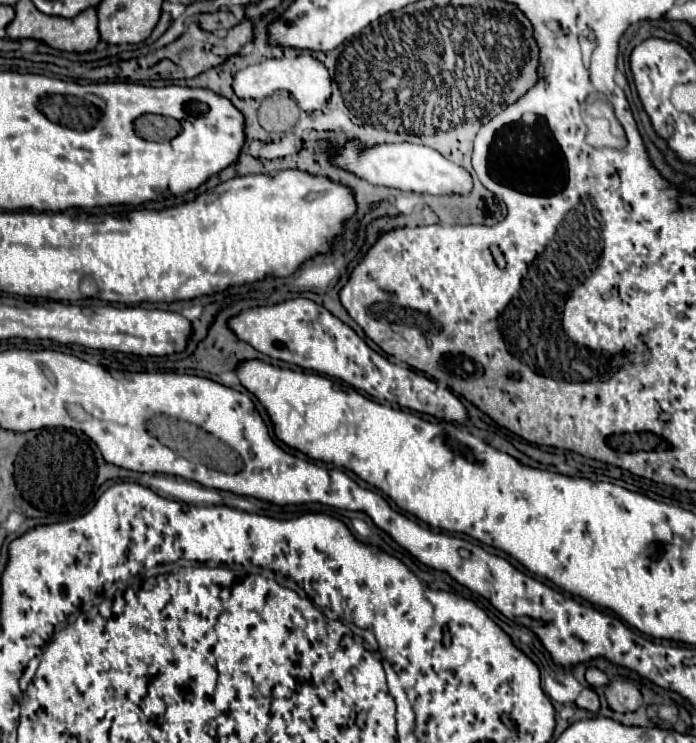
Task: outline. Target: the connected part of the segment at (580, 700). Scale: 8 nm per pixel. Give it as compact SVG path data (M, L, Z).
M585 688L585 690L581 690L581 694L577 696L575 706L577 706L577 708L581 708L581 710L599 712L601 702L599 702L599 696L595 694L595 690L593 690L593 688Z

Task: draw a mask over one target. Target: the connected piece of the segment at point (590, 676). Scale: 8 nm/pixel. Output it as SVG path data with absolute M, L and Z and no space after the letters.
M589 667L585 673L585 678L593 688L599 688L608 683L607 675L596 667Z

